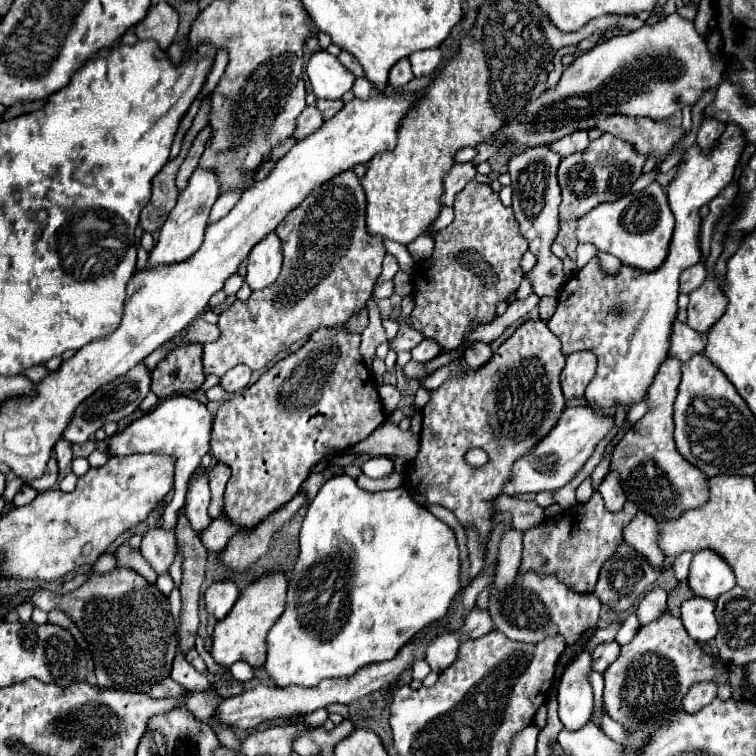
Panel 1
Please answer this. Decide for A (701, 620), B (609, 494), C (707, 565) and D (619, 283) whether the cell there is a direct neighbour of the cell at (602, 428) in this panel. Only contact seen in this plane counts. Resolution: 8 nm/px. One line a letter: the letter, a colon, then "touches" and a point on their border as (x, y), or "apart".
A: apart
B: apart
C: apart
D: touches (599, 412)

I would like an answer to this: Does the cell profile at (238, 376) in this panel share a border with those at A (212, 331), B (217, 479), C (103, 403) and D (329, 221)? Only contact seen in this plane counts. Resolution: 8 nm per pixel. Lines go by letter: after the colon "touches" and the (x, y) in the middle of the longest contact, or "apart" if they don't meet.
A: apart
B: apart
C: apart
D: touches (237, 365)

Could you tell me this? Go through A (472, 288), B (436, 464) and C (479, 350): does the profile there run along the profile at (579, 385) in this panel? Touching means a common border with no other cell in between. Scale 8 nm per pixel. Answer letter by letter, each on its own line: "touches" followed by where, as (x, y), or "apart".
A: apart
B: touches (559, 379)
C: apart

